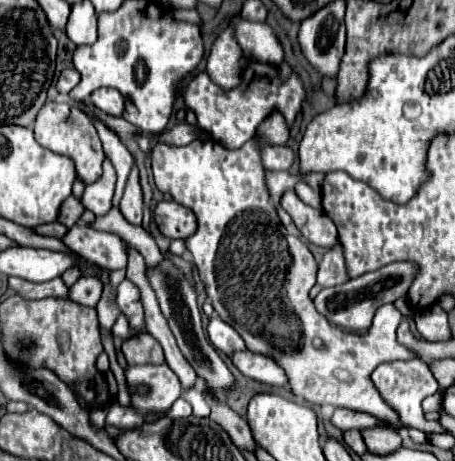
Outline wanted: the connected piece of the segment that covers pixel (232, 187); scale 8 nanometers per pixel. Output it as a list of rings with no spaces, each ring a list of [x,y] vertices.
[[[270,115],[256,131],[256,139],[250,139],[240,149],[226,149],[222,145],[206,145],[202,141],[194,141],[186,147],[170,147],[156,145],[152,149],[152,171],[154,183],[160,191],[172,195],[172,199],[196,215],[198,231],[186,239],[186,249],[192,253],[192,261],[198,267],[200,279],[206,285],[206,293],[212,301],[214,311],[232,325],[246,347],[254,353],[270,355],[288,377],[290,391],[312,405],[334,405],[346,407],[362,413],[370,413],[376,419],[382,419],[392,429],[404,429],[406,425],[400,421],[398,413],[392,407],[386,407],[384,399],[378,395],[370,373],[384,361],[410,361],[418,355],[400,345],[396,341],[396,327],[402,321],[402,313],[392,305],[382,305],[380,315],[374,317],[372,327],[366,333],[346,333],[344,329],[330,325],[324,315],[320,315],[314,303],[308,297],[308,291],[316,283],[316,261],[300,237],[284,233],[284,227],[278,219],[276,207],[272,205],[264,167],[260,159],[262,145],[284,145],[288,141],[288,127],[282,121],[282,115]]]

